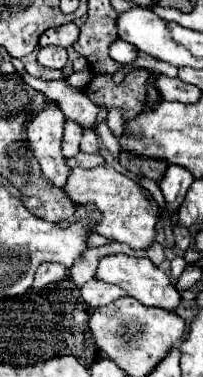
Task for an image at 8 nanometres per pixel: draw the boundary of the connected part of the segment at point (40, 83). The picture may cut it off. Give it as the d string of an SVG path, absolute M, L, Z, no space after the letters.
M25 74L23 78L25 78L25 82L29 86L33 86L35 90L41 90L47 98L55 100L59 104L59 108L63 110L67 120L77 122L81 128L91 128L95 124L99 108L81 90L71 88L65 80L49 80L49 82L45 82L45 80L33 78L29 74Z

